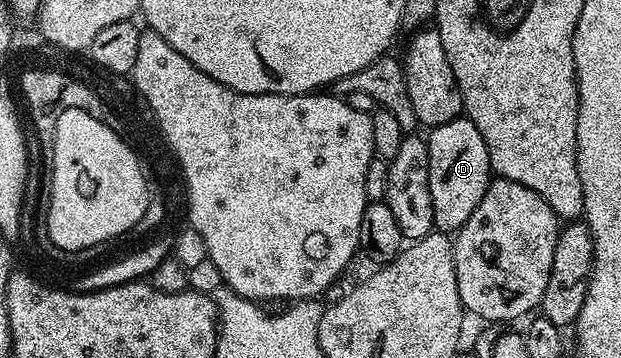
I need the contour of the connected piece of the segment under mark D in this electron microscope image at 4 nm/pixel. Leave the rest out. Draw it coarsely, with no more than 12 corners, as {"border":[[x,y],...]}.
{"border":[[467,116],[431,127],[432,224],[452,236],[494,171]]}

